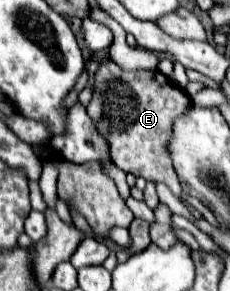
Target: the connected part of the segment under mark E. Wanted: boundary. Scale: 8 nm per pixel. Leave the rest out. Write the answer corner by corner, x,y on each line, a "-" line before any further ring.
113,61
105,63
95,75
93,99
87,107
97,131
111,145
111,157
119,169
145,181
165,183
177,197
183,195
177,173
171,165
165,145
171,137
173,119
189,107
189,97
157,71
121,71

